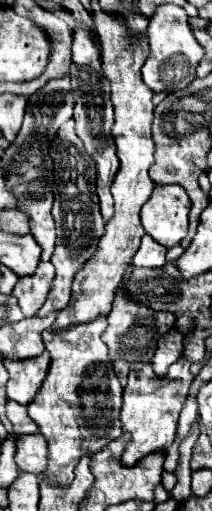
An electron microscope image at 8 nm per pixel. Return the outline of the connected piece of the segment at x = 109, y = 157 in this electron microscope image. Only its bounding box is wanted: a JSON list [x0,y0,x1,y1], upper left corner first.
[71,23,119,221]

